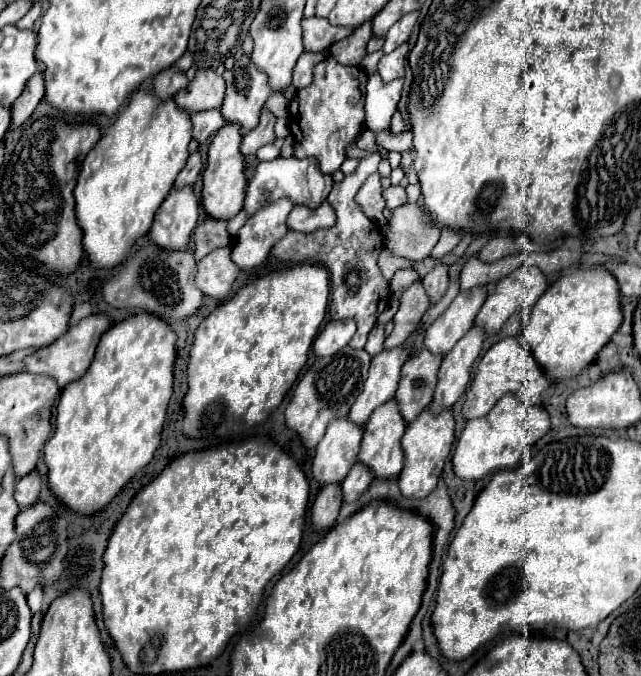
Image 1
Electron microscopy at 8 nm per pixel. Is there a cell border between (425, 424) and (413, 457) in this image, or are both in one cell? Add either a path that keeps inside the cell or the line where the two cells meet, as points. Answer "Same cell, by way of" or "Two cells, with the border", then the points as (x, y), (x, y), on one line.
Same cell, by way of (409, 440)

